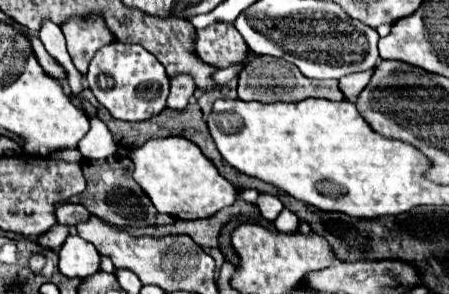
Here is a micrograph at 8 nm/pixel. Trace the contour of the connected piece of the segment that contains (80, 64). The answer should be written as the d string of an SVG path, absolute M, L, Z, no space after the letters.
M99 16L73 18L71 22L63 24L61 30L67 38L67 50L73 58L73 64L83 74L87 74L87 66L93 54L113 40L111 32L105 28L103 18Z

